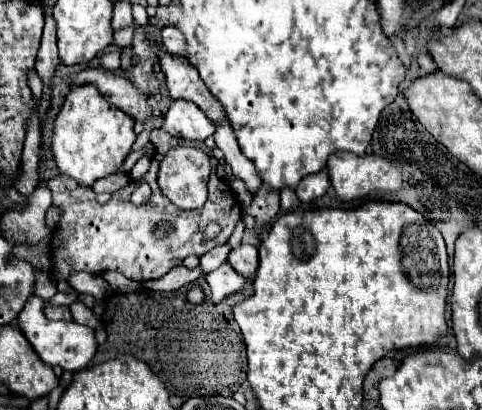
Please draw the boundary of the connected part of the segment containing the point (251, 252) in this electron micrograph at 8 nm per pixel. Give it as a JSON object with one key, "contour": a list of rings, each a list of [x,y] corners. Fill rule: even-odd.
{"contour":[[[240,244],[228,254],[228,264],[242,276],[254,276],[258,268],[258,248],[250,244]]]}

